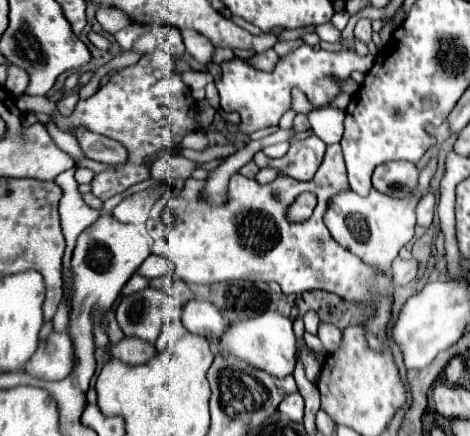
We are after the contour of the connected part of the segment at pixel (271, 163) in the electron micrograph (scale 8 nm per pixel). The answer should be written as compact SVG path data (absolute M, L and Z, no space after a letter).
M313 135L313 137L301 139L297 143L291 143L291 149L287 151L285 157L271 159L271 157L263 155L261 151L257 151L253 161L257 163L259 169L273 167L279 171L279 175L289 175L297 181L309 181L309 179L313 179L315 171L319 169L323 155L325 155L325 143Z

